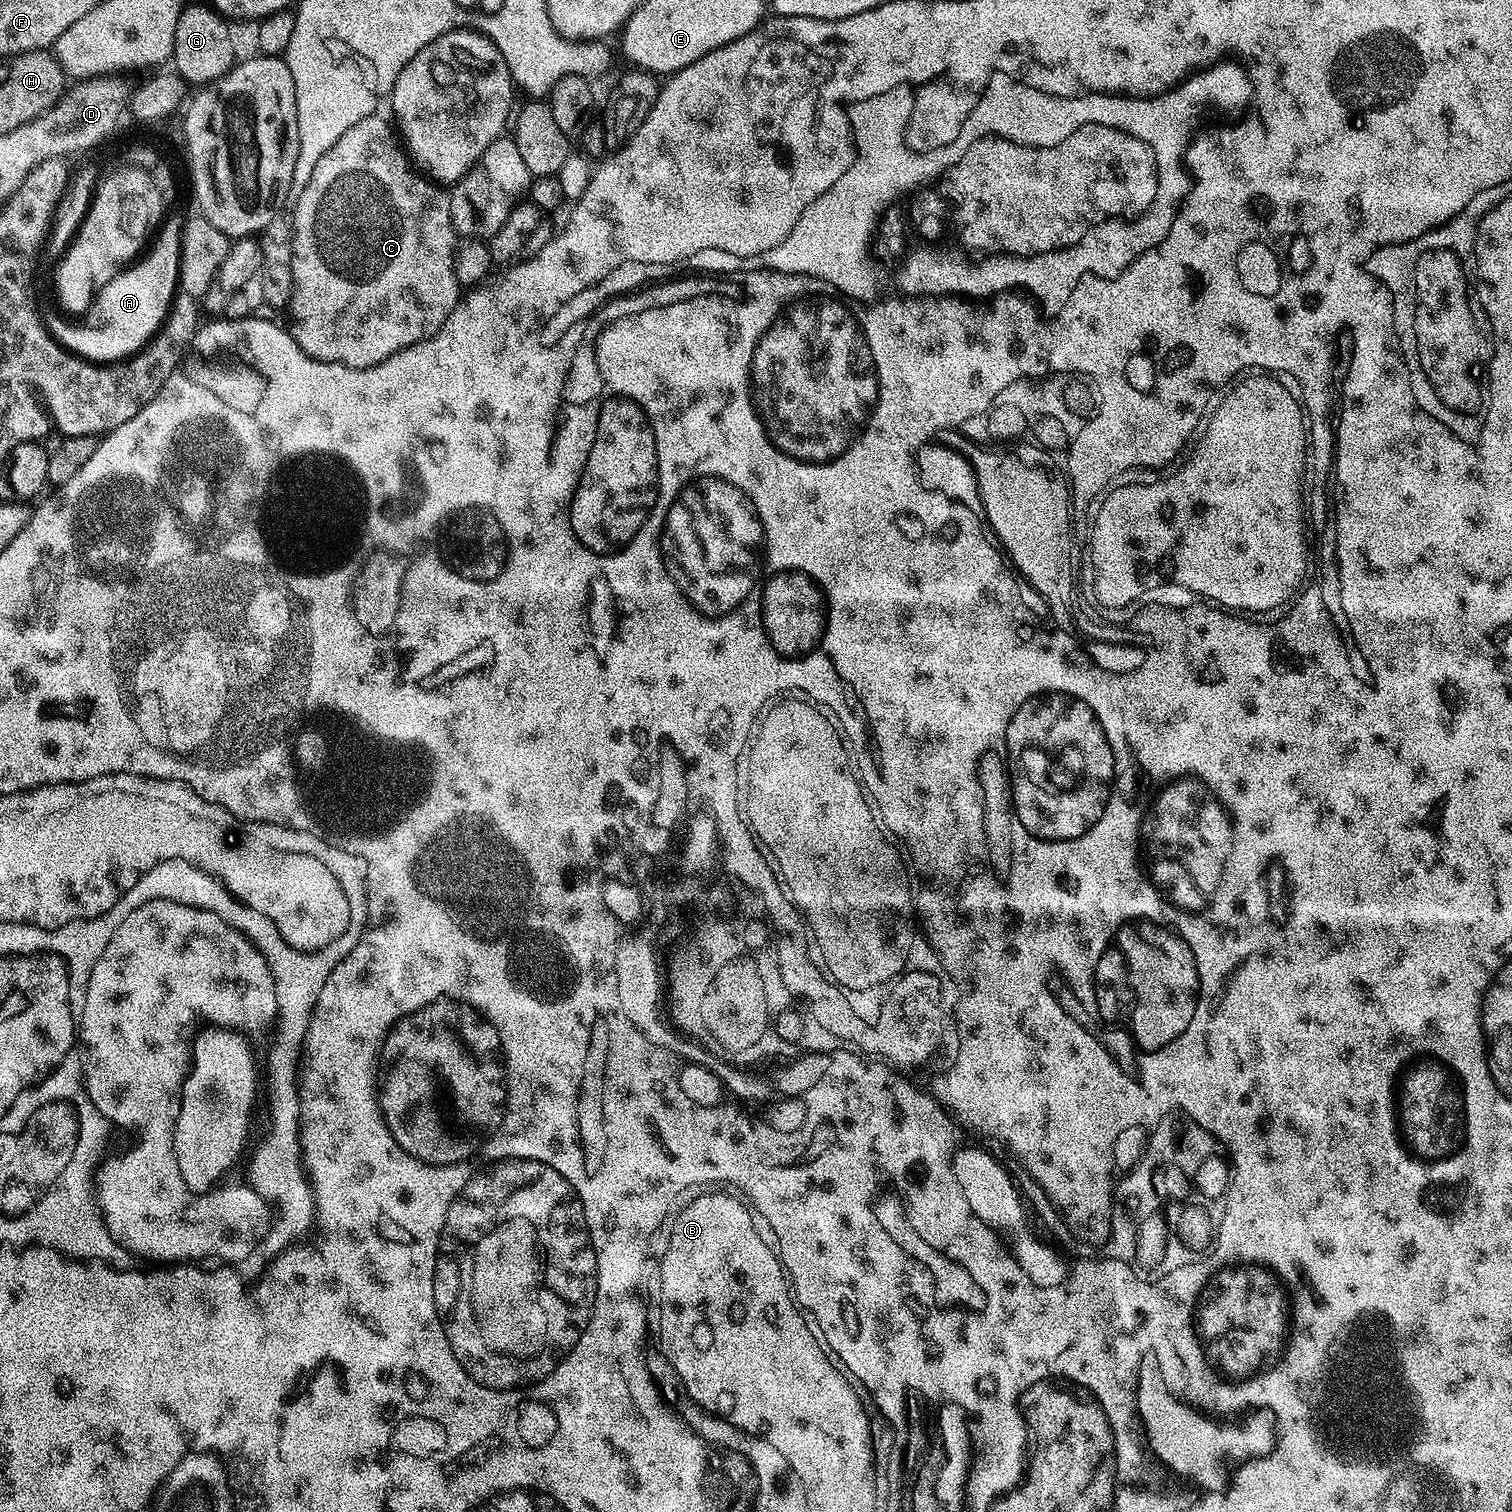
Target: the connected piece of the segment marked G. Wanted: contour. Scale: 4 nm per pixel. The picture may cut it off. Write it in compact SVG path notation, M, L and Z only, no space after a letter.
M185 3L181 7L178 26L174 26L174 46L170 57L171 63L176 63L175 75L195 86L207 86L213 80L221 80L238 60L229 21L215 8L204 4Z

